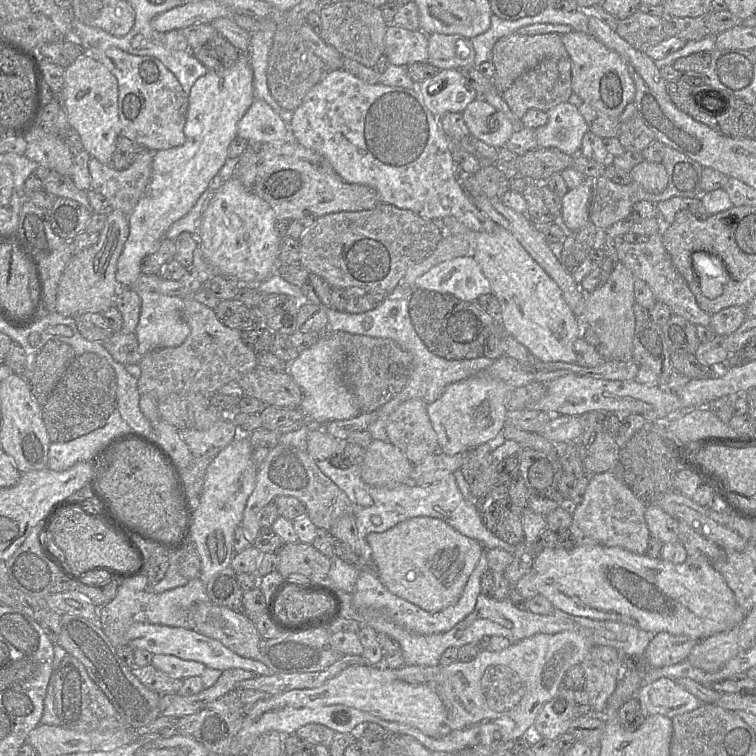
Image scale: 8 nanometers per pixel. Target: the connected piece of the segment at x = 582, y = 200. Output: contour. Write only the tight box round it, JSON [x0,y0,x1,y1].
[561,179,594,232]

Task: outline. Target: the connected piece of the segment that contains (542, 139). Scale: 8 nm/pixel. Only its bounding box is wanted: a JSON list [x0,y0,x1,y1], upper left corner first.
[536,102,588,157]

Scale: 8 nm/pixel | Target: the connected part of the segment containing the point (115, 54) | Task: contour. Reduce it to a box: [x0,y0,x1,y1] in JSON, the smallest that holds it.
[85,47,188,152]

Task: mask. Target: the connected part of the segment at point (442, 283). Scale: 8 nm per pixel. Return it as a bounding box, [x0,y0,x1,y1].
[415,256,491,302]

